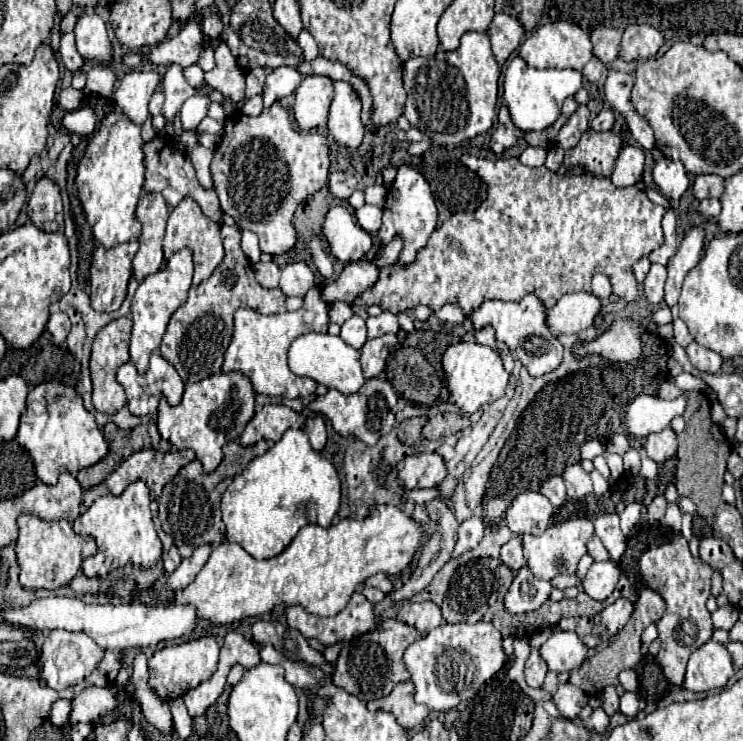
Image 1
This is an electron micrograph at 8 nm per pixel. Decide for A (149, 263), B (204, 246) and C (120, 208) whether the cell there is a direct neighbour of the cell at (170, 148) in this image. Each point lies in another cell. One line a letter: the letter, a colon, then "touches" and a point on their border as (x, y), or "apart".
A: touches (161, 194)
B: touches (199, 206)
C: touches (144, 165)

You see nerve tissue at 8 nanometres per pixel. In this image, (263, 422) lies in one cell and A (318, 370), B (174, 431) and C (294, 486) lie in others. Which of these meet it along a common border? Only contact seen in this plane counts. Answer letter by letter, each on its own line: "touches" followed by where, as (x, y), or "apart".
A: apart
B: touches (246, 424)
C: touches (284, 432)

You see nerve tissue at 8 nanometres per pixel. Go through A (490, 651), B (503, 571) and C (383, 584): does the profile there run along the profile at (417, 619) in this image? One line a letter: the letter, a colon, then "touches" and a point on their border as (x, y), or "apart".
A: touches (431, 630)
B: touches (441, 613)
C: apart

